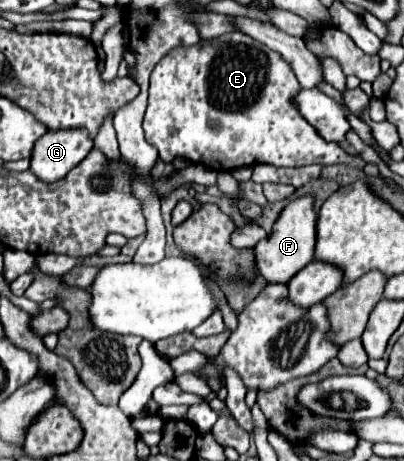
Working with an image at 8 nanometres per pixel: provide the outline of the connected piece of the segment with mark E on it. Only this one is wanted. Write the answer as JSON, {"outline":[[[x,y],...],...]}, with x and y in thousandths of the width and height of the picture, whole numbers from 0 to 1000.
{"outline":[[[599,67],[559,72],[535,85],[500,85],[475,102],[426,106],[421,119],[411,119],[376,154],[366,236],[356,249],[361,306],[391,323],[391,336],[406,354],[426,354],[446,341],[540,375],[639,354],[683,362],[752,362],[767,354],[851,354],[866,362],[901,362],[901,345],[876,345],[856,336],[837,310],[802,306],[787,284],[743,254],[733,228],[733,206],[743,193],[748,189],[738,184],[718,141],[708,141],[688,115],[658,106],[658,98],[629,89]]]}

